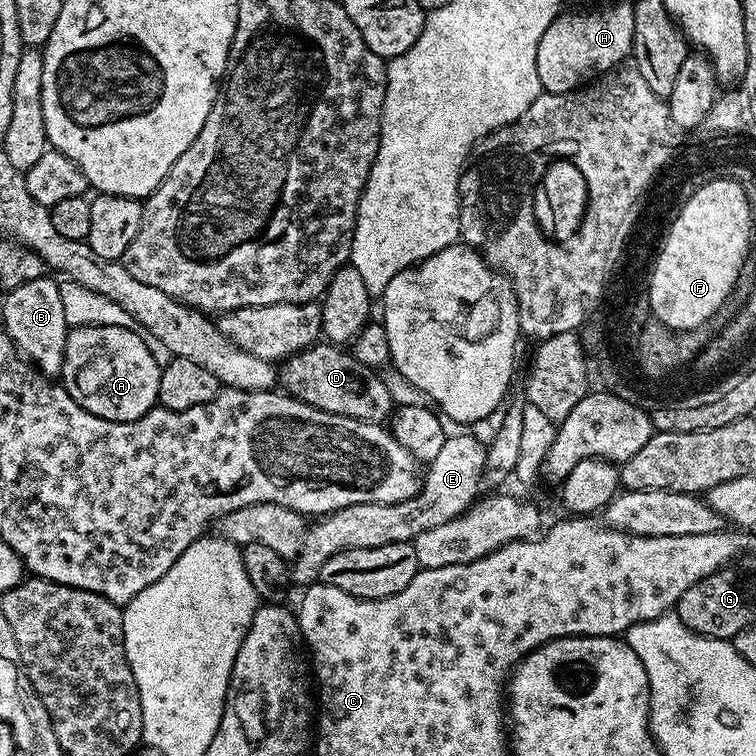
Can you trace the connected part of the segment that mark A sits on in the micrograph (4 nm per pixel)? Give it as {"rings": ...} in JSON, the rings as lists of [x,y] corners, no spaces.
{"rings":[[[87,324],[69,331],[62,383],[70,398],[90,410],[90,414],[98,414],[107,420],[130,422],[157,407],[162,364],[148,349],[149,341],[136,332],[131,332],[124,324]]]}

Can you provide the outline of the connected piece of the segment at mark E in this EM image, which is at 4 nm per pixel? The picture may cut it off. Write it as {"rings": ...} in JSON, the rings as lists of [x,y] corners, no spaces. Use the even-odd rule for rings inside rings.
{"rings":[[[449,435],[442,442],[441,452],[433,460],[427,461],[420,489],[410,498],[393,504],[355,504],[315,519],[305,531],[300,552],[291,561],[291,583],[299,586],[317,583],[325,562],[342,550],[406,544],[422,534],[422,530],[431,530],[434,526],[442,526],[442,522],[450,522],[450,518],[461,516],[481,495],[485,463],[485,441],[480,441],[476,436]]]}

